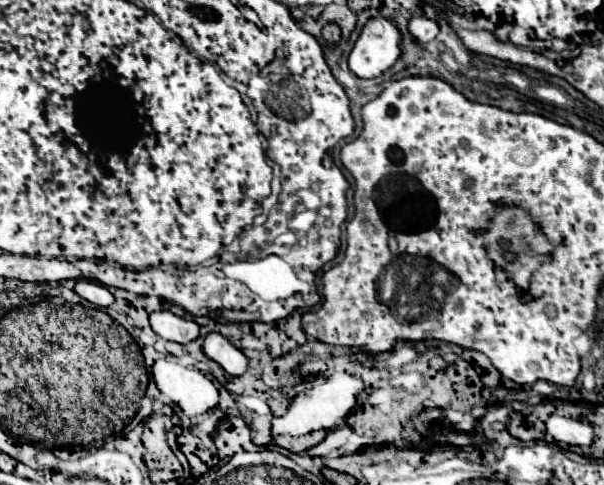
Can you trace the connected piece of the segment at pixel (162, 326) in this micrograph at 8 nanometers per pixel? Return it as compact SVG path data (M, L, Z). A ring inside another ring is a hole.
M156 311L150 315L150 325L152 329L168 339L168 341L176 341L176 343L190 343L200 335L200 325L184 319L180 315L174 315L170 311Z

